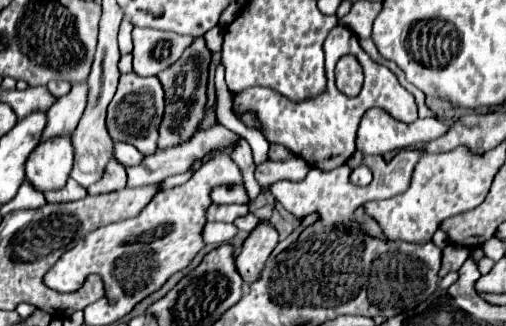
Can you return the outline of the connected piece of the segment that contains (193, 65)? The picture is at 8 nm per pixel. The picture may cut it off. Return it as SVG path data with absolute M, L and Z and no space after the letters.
M200 36L196 38L186 50L184 56L172 64L170 68L156 74L164 88L164 116L160 124L160 138L158 138L158 150L166 150L172 146L178 146L194 136L194 132L200 128L204 120L204 108L206 108L206 84L208 84L208 66L212 60L212 52L206 46L206 40Z

